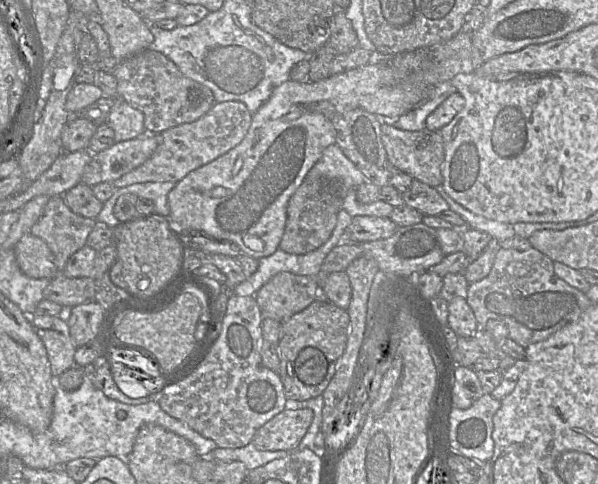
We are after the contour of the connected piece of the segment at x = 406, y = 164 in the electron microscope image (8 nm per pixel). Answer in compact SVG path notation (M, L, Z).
M383 123L381 132L391 165L431 187L443 185L442 164L445 159L445 149L440 131L430 131L426 128L419 131L408 131Z

